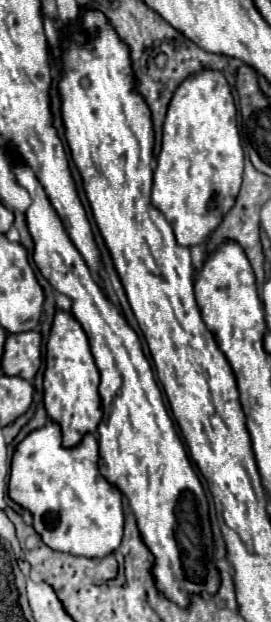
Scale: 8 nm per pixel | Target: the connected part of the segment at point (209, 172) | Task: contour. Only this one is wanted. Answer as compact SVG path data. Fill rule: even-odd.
M196 72L196 76L188 76L184 84L176 88L176 96L172 96L168 114L164 120L162 134L162 150L158 156L158 166L154 170L154 186L152 186L152 204L166 216L172 224L176 240L182 246L194 246L208 240L210 232L222 222L224 214L236 202L240 184L242 184L242 168L244 168L244 152L240 146L240 134L236 126L236 106L222 72Z

